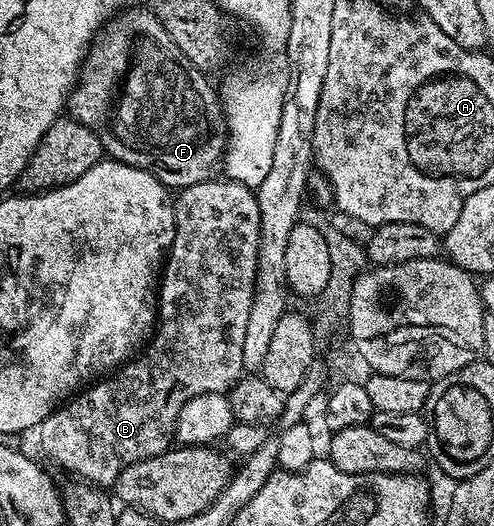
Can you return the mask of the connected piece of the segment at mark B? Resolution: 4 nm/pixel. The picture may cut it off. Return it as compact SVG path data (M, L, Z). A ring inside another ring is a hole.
M211 180L181 187L174 203L174 242L164 262L164 273L160 278L158 295L158 317L156 329L148 345L133 360L125 363L117 372L111 373L105 380L95 381L87 385L77 396L65 401L57 410L51 412L42 425L37 427L36 435L42 441L42 450L58 466L63 466L75 479L91 483L99 488L113 487L114 481L132 464L140 460L148 460L152 456L160 456L171 449L176 438L176 427L180 412L188 400L201 394L226 394L230 387L243 377L242 361L244 360L244 332L248 332L248 314L252 312L254 285L258 268L258 241L260 240L260 204L257 193L251 187L229 180Z

